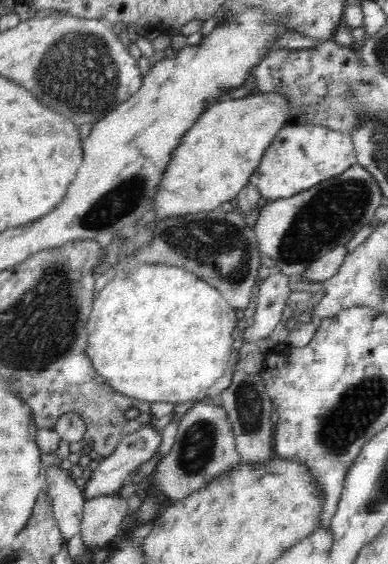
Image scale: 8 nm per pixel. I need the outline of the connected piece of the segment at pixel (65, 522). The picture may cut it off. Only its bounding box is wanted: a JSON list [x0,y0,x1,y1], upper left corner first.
[45,465,84,541]

